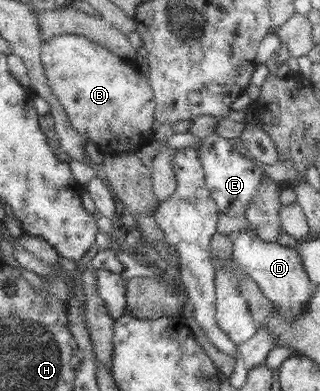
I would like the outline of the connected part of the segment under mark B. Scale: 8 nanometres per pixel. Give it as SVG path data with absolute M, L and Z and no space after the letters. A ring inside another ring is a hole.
M68 32L44 41L41 57L43 58L43 65L45 68L45 75L47 76L47 80L51 84L51 88L55 92L56 96L60 99L60 102L64 105L68 116L70 117L71 123L82 136L87 136L87 142L91 142L92 144L96 145L100 152L102 150L112 150L112 152L126 152L126 154L130 154L130 152L138 152L138 150L140 150L144 144L155 138L155 132L153 130L153 125L156 121L155 110L157 107L155 92L151 88L149 78L143 76L142 72L140 71L138 63L135 63L128 58L122 58L120 55L117 55L111 50L108 50L107 47L102 46L99 42L86 38L84 35L72 34Z

